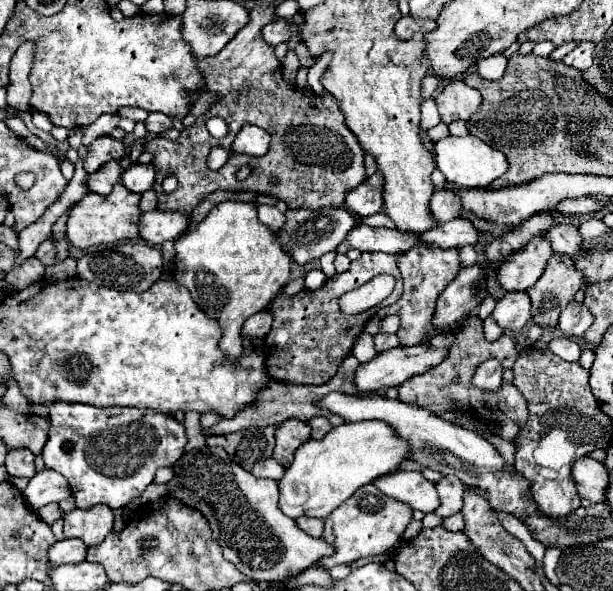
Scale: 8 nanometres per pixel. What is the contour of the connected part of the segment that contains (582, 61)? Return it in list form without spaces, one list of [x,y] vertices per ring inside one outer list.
[[[580,44],[576,46],[570,54],[566,54],[562,58],[562,62],[566,66],[574,66],[576,70],[586,70],[588,66],[592,66],[592,52],[594,52],[594,46],[592,44]]]

